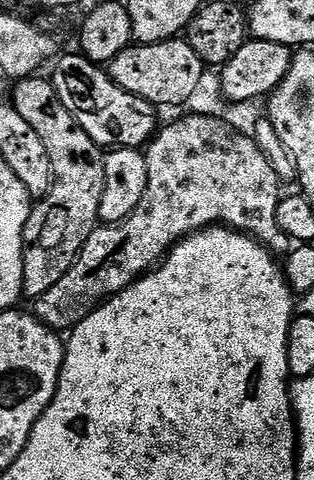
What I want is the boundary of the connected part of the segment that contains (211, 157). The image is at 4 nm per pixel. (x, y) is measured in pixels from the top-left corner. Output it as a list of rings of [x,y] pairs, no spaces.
[[[183,116],[182,120],[177,120],[166,128],[164,125],[144,149],[147,164],[145,189],[133,213],[117,224],[101,224],[94,228],[69,273],[59,278],[59,282],[55,282],[47,294],[36,297],[35,315],[47,327],[54,330],[76,329],[83,318],[94,315],[105,301],[120,297],[122,292],[136,284],[142,276],[152,273],[185,237],[214,226],[224,226],[234,233],[252,238],[277,258],[284,258],[293,251],[294,240],[279,230],[279,192],[265,185],[278,183],[279,177],[269,157],[257,145],[256,139],[237,133],[230,125],[215,117]]]

